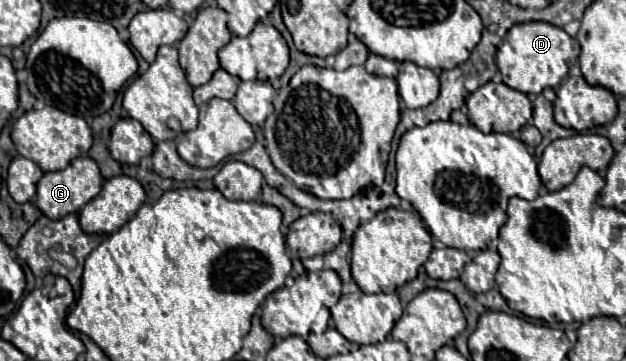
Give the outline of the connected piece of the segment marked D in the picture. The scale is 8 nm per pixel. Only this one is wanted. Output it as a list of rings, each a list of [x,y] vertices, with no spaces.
[[[524,22],[514,24],[498,48],[496,64],[504,78],[504,84],[518,92],[534,92],[540,94],[544,88],[556,88],[570,70],[570,64],[578,60],[580,46],[574,38],[570,38],[562,28],[550,22]]]

